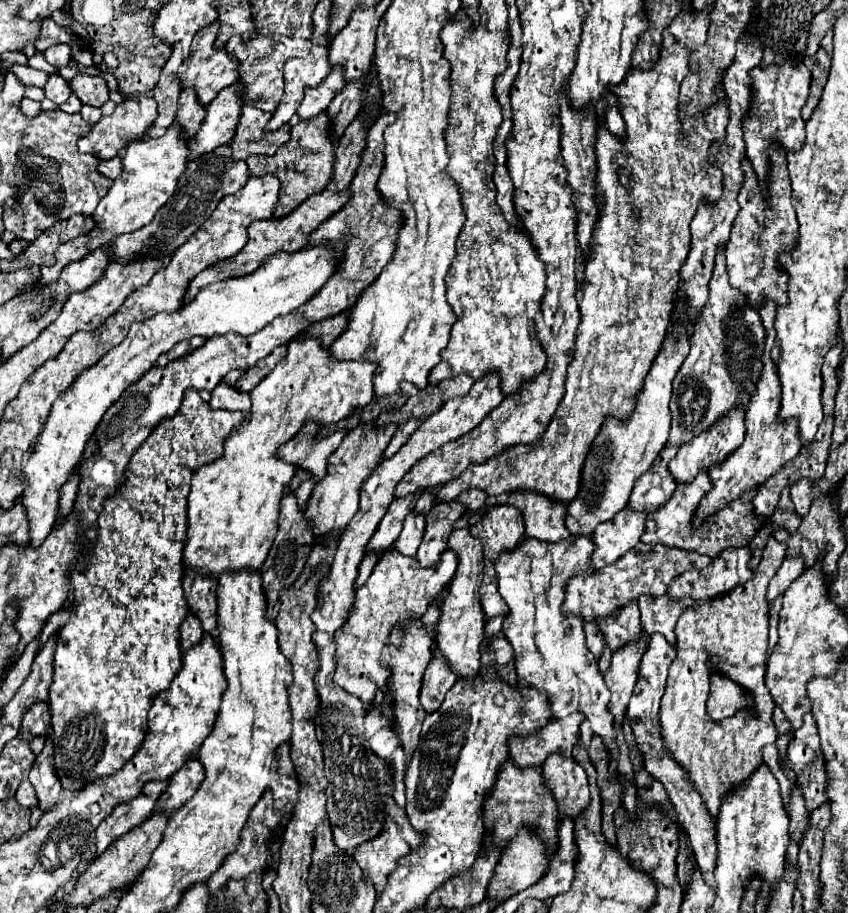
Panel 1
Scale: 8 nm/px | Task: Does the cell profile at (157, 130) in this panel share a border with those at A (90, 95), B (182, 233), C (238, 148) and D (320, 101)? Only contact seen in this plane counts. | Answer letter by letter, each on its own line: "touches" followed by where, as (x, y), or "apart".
A: apart
B: apart
C: apart
D: apart

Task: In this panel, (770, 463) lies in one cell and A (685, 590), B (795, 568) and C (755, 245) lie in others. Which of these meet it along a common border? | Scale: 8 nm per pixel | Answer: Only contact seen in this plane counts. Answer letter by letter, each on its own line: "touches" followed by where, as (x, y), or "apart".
A: apart
B: apart
C: touches (770, 300)

